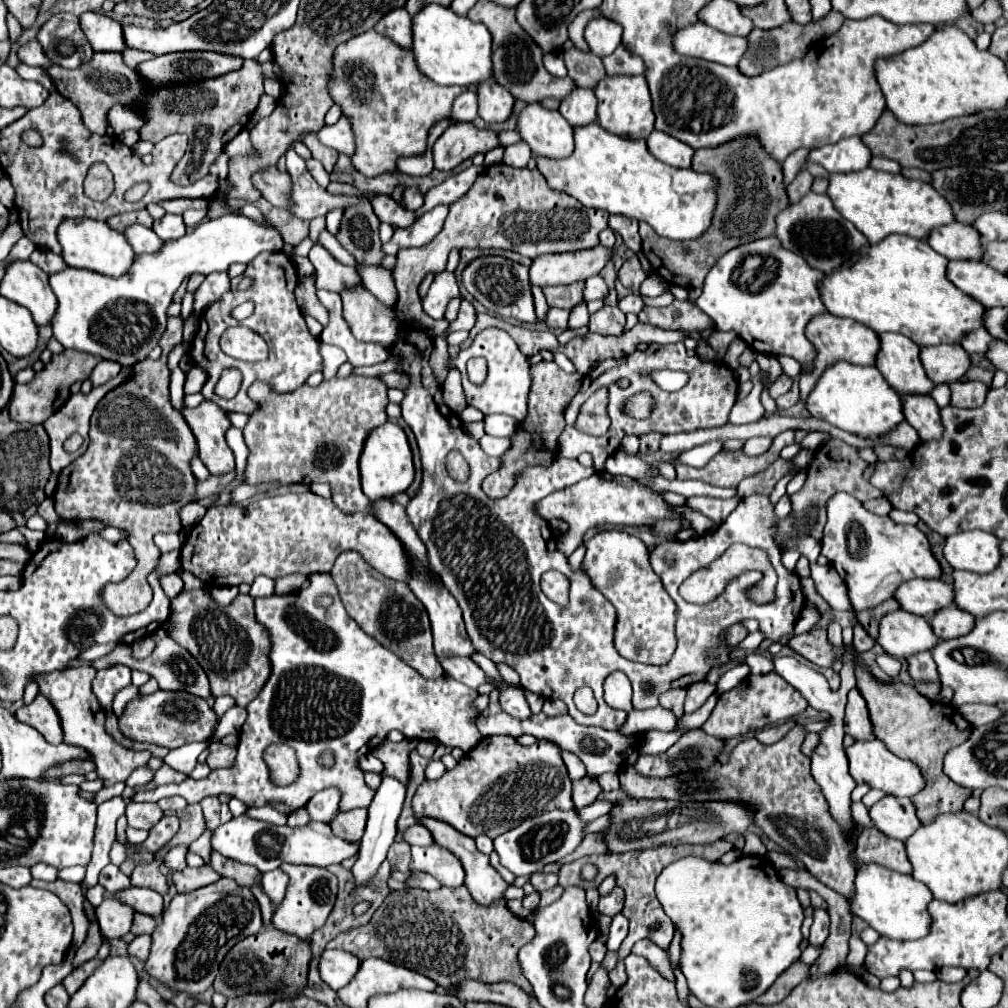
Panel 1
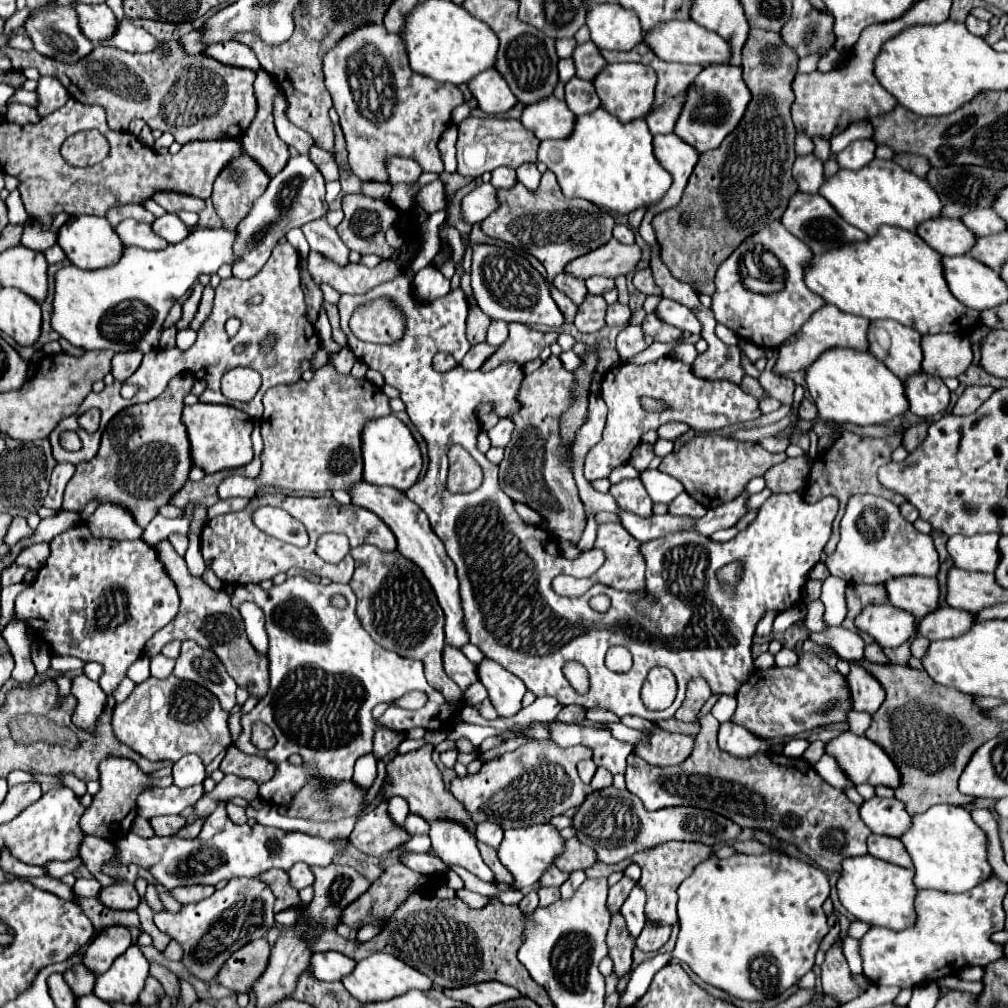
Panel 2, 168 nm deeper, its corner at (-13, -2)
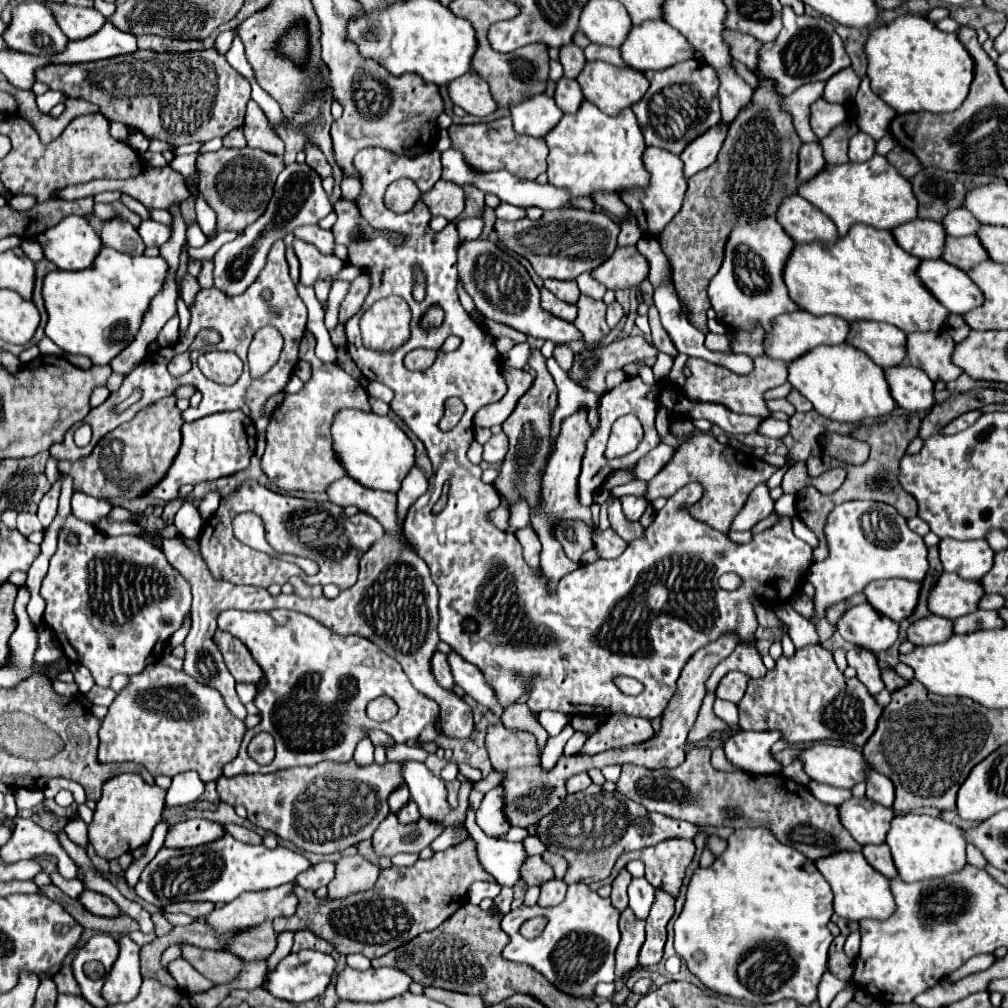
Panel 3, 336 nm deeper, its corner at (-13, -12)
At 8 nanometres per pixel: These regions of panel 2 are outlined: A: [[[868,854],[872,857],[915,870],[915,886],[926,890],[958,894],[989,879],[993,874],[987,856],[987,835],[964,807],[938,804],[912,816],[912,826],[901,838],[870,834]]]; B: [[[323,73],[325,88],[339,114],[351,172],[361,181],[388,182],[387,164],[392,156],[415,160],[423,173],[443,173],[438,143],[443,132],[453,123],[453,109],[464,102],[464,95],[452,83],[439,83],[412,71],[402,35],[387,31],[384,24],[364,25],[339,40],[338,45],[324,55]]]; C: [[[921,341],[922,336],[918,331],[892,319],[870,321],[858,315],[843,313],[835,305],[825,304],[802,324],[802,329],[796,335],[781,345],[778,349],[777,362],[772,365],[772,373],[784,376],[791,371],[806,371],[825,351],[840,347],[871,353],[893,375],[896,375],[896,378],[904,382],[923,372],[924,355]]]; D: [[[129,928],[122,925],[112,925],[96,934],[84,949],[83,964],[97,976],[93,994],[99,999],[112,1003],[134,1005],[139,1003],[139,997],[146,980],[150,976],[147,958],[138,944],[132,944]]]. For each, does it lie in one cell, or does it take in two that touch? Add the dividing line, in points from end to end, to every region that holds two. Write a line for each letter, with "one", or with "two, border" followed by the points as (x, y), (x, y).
A: two, border (901, 838), (900, 840), (910, 856), (914, 868)
B: one
C: two, border (871, 321), (867, 328), (868, 351)
D: two, border (132, 944), (114, 961), (97, 976)

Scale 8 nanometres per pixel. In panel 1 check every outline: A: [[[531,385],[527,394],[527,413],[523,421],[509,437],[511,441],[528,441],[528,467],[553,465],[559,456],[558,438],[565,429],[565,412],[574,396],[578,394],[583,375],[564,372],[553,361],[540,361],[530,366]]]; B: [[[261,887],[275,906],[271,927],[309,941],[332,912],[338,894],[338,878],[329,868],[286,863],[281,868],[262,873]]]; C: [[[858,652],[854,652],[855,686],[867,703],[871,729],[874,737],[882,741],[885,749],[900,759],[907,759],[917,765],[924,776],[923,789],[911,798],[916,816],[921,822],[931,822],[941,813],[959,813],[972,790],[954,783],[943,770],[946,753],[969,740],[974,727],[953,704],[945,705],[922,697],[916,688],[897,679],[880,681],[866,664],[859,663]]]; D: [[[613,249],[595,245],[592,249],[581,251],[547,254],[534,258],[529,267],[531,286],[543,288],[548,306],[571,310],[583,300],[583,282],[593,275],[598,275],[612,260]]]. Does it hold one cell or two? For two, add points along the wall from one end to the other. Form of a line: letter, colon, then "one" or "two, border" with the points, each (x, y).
A: one
B: two, border (281, 867), (288, 877), (288, 882), (281, 901), (275, 906)
C: one
D: two, border (582, 282), (577, 280), (568, 284), (547, 285), (543, 288)

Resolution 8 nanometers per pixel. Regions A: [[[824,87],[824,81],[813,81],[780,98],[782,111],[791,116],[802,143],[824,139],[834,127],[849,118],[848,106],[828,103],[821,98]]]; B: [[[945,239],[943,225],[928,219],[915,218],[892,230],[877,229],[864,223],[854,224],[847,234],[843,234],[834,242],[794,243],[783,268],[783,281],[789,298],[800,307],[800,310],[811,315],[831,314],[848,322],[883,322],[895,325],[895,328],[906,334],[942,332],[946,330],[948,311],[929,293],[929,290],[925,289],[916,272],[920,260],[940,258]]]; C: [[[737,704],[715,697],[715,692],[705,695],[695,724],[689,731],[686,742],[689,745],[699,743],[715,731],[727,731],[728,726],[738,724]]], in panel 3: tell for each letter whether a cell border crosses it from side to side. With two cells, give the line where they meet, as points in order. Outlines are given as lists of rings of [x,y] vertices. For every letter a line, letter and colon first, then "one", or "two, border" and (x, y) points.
A: two, border (820, 98), (809, 107), (809, 126), (818, 140)
B: two, border (890, 230), (894, 240), (919, 260)
C: two, border (715, 697), (712, 702), (713, 713), (728, 725)

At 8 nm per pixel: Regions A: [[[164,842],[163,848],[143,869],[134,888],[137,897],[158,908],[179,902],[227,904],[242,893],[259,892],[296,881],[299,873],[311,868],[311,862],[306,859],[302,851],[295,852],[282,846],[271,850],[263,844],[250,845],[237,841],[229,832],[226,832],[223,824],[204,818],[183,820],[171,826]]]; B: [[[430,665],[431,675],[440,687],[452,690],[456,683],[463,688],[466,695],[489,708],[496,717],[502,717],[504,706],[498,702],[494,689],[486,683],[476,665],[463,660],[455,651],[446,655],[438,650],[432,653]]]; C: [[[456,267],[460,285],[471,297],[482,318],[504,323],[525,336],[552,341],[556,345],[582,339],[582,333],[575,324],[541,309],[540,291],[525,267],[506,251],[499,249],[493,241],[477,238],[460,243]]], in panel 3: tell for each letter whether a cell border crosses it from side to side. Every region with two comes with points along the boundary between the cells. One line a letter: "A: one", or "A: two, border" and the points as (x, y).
A: two, border (226, 833), (217, 840), (196, 846), (186, 848), (164, 846)
B: two, border (447, 655), (446, 661), (455, 682)
C: one

